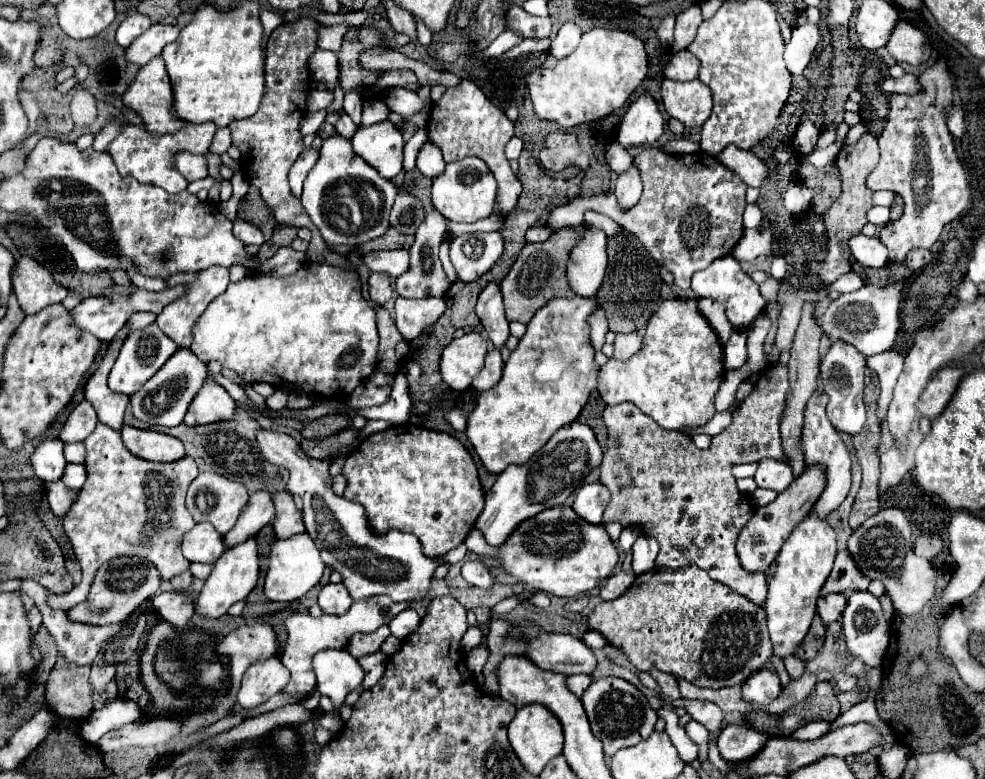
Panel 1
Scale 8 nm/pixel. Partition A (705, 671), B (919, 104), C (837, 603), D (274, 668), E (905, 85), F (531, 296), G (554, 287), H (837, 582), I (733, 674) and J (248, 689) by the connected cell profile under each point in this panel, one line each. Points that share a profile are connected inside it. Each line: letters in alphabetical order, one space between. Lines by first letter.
A I
B
C
D J
E
F G
H

